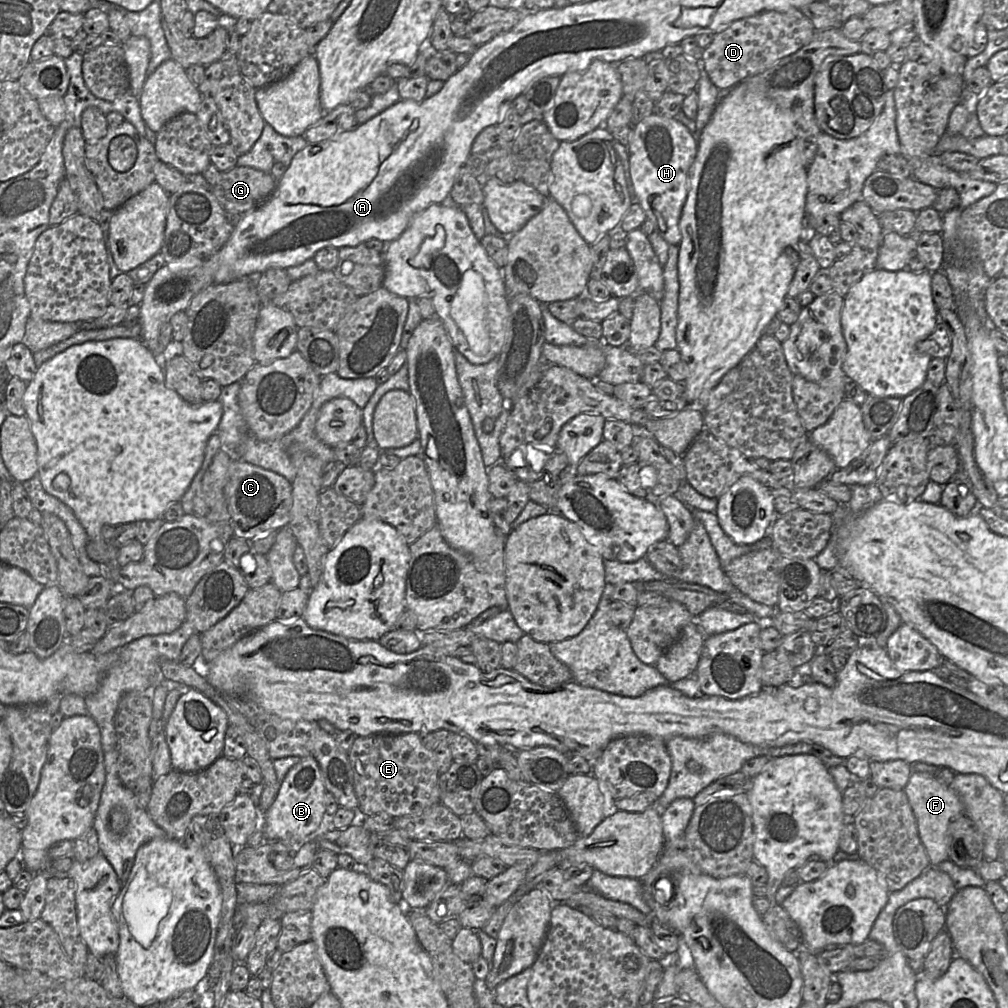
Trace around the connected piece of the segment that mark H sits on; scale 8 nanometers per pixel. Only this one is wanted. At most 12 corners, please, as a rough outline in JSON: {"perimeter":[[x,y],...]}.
{"perimeter":[[651,114],[628,144],[637,201],[681,242],[696,135]]}

